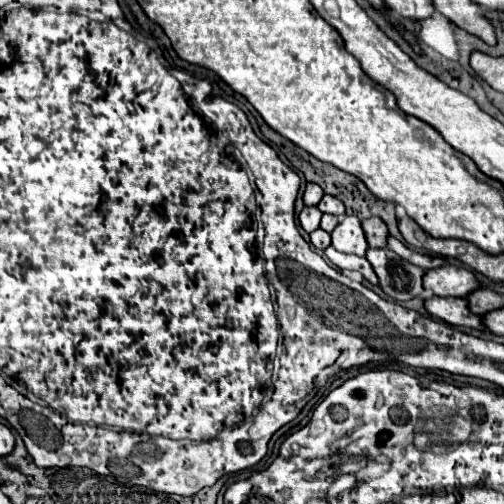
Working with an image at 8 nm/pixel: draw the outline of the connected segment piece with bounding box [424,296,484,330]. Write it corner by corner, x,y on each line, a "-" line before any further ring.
426,298
424,300
424,308
428,310
430,316
450,324
450,326
458,326
458,328
478,328
484,330
480,324
480,316
474,316
468,308
466,308
466,300
464,298

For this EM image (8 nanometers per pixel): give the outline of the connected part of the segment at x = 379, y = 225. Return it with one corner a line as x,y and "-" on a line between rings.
368,218
362,220
362,228
368,240
370,248
386,248
386,236
388,236
388,228
380,218

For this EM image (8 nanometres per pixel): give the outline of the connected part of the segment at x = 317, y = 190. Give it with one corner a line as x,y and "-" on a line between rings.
312,182
306,184
306,190
304,190
304,204
306,206
316,206
322,196
324,196
324,192
318,184
312,184

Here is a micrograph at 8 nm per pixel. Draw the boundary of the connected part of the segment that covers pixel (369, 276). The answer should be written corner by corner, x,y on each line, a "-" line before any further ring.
328,246
328,248
324,250
324,256
326,256
334,266
338,266
338,268
344,270
344,272
360,272
370,284
376,284
376,282
378,282
374,270
372,270
372,266
370,266
370,262
368,262
364,256
342,254
342,252
334,250
332,246

